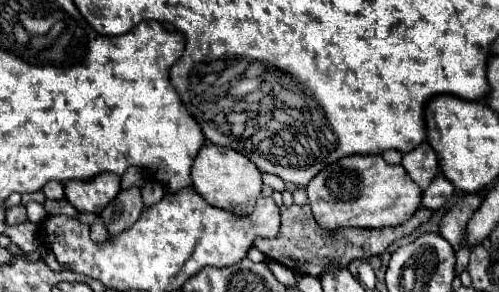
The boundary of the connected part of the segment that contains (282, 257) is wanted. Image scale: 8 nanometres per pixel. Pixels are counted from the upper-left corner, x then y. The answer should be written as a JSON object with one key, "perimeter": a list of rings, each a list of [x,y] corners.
{"perimeter":[[[292,204],[290,208],[288,206],[280,206],[280,214],[282,214],[280,234],[276,238],[256,238],[254,246],[262,254],[266,254],[270,260],[276,260],[276,262],[284,264],[292,272],[296,272],[296,274],[312,274],[312,276],[320,276],[328,262],[338,262],[342,266],[348,266],[354,260],[368,260],[370,256],[382,254],[388,248],[388,244],[392,244],[394,240],[414,232],[420,224],[424,224],[432,216],[432,212],[428,208],[418,208],[414,212],[414,216],[408,218],[406,222],[402,222],[400,226],[324,230],[314,220],[312,210],[310,210],[308,204],[304,204],[304,206]]]}

